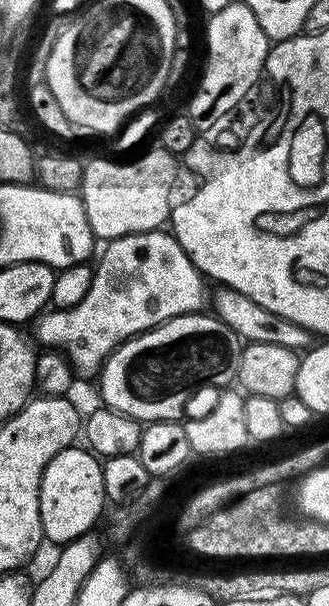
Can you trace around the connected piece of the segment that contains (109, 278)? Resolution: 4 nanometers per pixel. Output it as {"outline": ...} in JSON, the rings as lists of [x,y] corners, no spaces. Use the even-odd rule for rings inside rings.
{"outline":[[[154,230],[120,236],[118,240],[108,241],[104,248],[101,261],[93,268],[93,281],[83,302],[79,302],[79,306],[74,308],[44,313],[46,338],[53,343],[50,345],[67,353],[78,373],[100,373],[105,361],[133,337],[140,336],[142,332],[150,332],[152,328],[158,328],[160,324],[166,324],[176,316],[204,313],[211,300],[211,288],[208,288],[210,285],[206,277],[202,276],[183,246],[179,246],[177,239],[168,231]]]}

